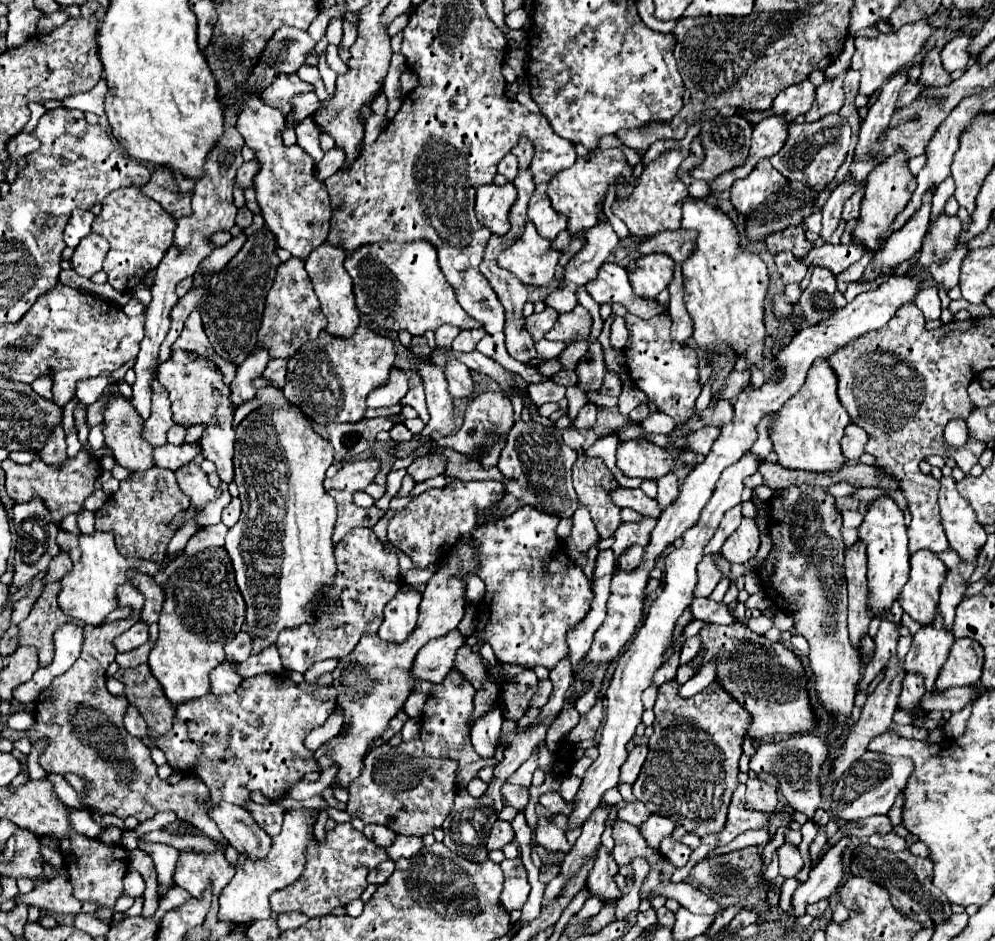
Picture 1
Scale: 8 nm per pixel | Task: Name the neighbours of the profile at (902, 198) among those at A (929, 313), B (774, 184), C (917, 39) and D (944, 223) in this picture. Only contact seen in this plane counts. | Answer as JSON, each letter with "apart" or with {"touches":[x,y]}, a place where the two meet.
{"A":"apart","B":"apart","C":"apart","D":"apart"}

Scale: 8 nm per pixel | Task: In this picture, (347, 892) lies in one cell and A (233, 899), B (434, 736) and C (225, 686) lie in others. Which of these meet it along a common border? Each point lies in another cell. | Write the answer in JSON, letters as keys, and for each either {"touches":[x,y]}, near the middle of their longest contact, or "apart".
{"A":{"touches":[296,881]},"B":"apart","C":"apart"}

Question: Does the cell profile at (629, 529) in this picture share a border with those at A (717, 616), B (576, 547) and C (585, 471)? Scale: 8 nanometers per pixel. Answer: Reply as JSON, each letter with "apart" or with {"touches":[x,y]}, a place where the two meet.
{"A":"apart","B":"apart","C":{"touches":[617,528]}}

